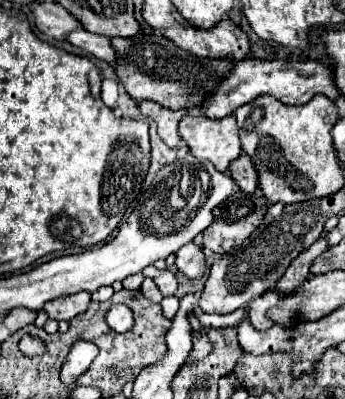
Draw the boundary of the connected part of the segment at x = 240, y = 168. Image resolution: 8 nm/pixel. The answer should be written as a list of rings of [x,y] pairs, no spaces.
[[[242,154],[238,160],[234,160],[230,164],[230,176],[234,178],[234,182],[248,194],[258,190],[258,176],[254,170],[254,162],[248,154]]]

